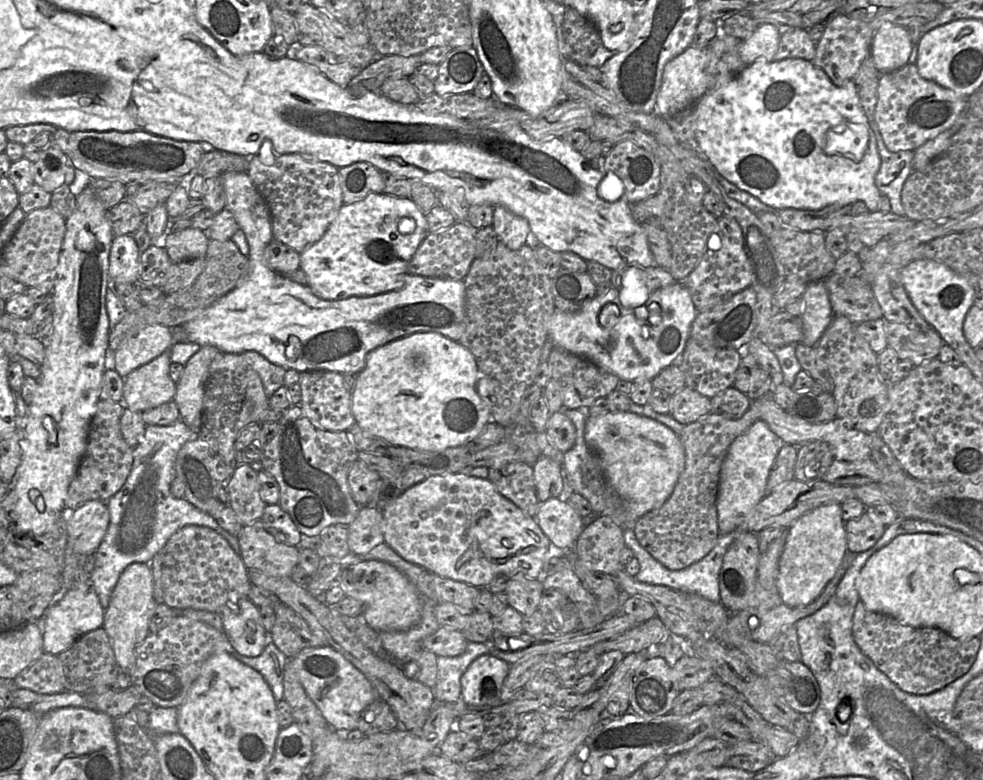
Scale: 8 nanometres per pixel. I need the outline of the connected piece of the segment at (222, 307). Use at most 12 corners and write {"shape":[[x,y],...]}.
{"shape":[[219,175],[246,279],[182,327],[285,370],[358,374],[417,332],[459,342],[463,280],[406,274],[342,300],[273,271],[269,208]]}

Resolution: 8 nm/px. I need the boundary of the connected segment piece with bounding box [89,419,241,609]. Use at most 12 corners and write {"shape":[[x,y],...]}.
{"shape":[[146,426],[89,577],[104,609],[124,569],[185,526],[237,537],[170,492],[196,434]]}

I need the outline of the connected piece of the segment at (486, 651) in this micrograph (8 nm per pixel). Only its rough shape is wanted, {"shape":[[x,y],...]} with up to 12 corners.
{"shape":[[491,639],[469,642],[463,654],[437,657],[436,702],[461,698],[472,662],[492,655]]}

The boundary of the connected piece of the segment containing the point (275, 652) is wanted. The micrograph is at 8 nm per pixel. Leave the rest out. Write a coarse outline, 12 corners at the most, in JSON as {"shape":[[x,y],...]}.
{"shape":[[273,643],[258,657],[235,659],[263,676],[276,702],[283,699],[288,659]]}

